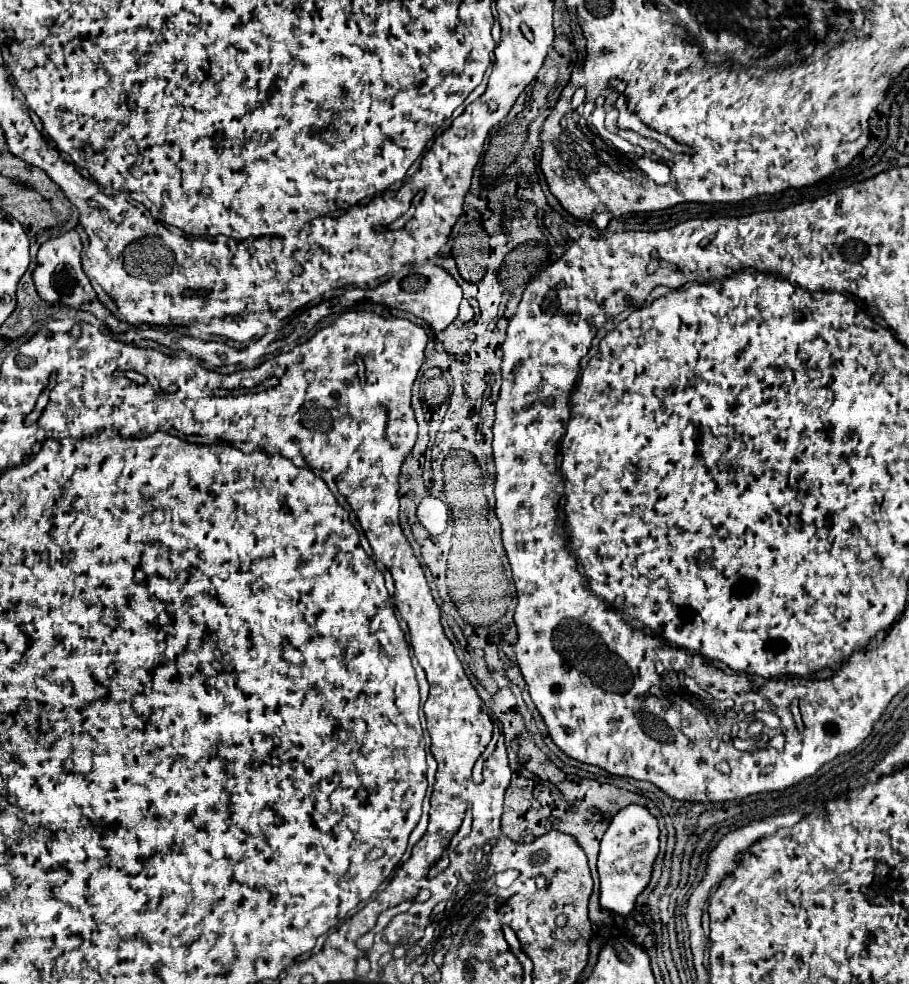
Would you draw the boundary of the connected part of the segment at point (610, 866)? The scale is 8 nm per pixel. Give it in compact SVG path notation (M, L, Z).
M629 805L621 809L603 841L599 851L599 879L601 879L601 907L619 915L629 915L635 907L637 895L647 887L653 871L653 863L659 851L659 825L657 819L641 805Z

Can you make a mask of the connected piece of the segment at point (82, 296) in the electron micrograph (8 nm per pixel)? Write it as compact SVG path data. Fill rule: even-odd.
M67 231L55 239L49 239L41 245L37 253L37 267L33 271L33 281L41 299L49 303L59 303L65 307L73 307L79 311L89 311L97 319L113 319L111 313L97 299L87 275L81 269L81 239L77 231Z

